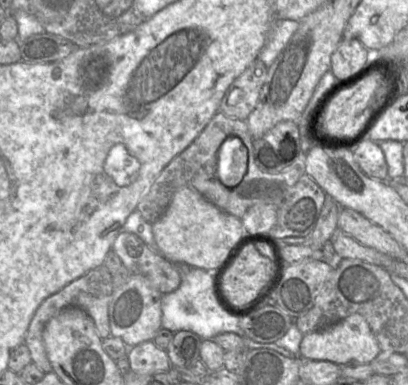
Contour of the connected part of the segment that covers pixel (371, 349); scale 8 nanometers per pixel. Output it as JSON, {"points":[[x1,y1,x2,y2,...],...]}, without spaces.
{"points":[[358,313,351,314,333,325,303,335,299,350,300,356,307,359,330,361,338,365,349,362,369,364,380,352,381,349,369,324]]}

